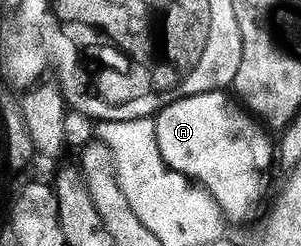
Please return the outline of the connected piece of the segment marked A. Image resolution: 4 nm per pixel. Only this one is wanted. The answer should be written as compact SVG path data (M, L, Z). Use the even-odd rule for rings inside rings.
M228 92L184 97L162 109L155 120L165 162L206 189L230 222L245 221L256 211L265 193L265 176L273 161L275 165L275 145L269 142L270 134Z

